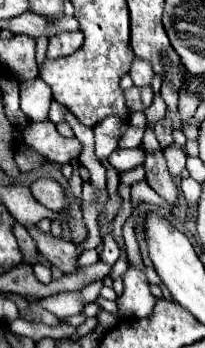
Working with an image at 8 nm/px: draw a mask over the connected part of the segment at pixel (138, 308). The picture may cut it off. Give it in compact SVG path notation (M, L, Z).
M130 265L126 273L122 275L124 295L118 299L118 307L126 317L148 317L152 315L152 309L156 305L156 297L150 291L150 283L146 279L146 273Z

